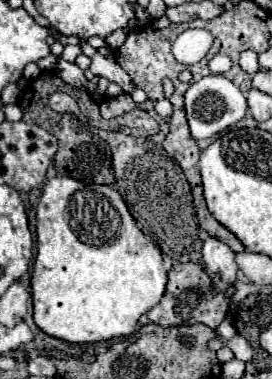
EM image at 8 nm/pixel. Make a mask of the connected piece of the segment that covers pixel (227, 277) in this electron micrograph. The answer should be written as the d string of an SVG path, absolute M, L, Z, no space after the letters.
M206 237L202 247L202 259L208 273L220 275L224 281L236 281L238 265L234 261L234 251L228 249L228 245L224 245L222 241Z

